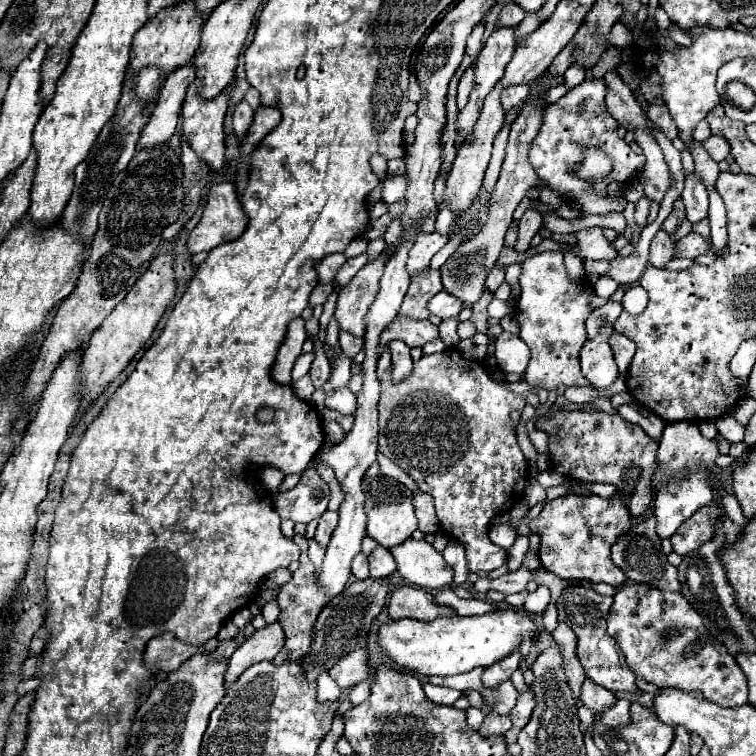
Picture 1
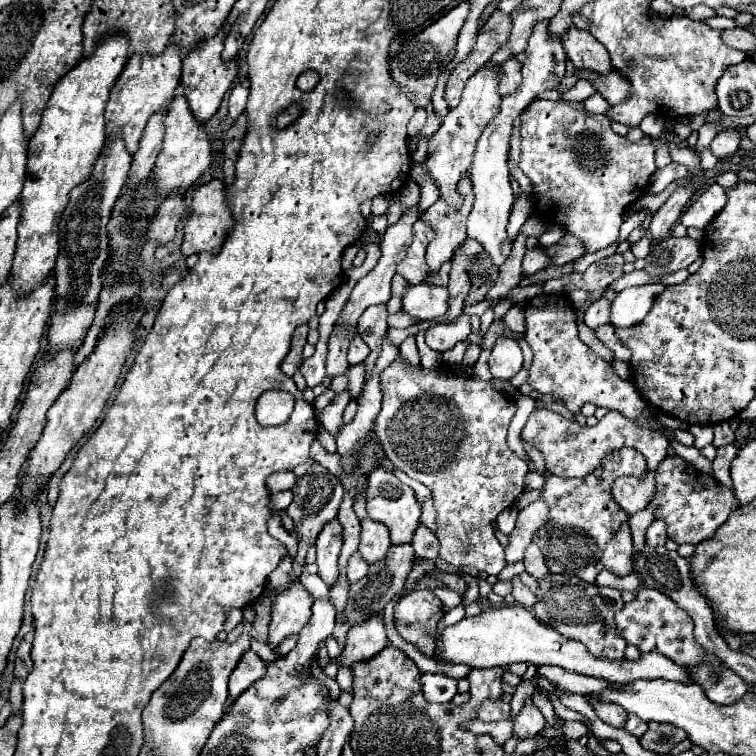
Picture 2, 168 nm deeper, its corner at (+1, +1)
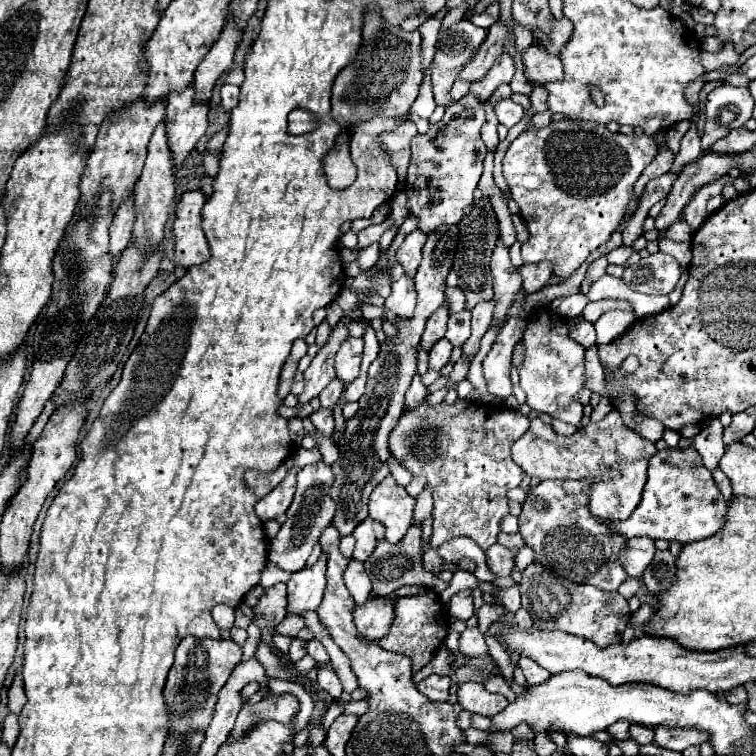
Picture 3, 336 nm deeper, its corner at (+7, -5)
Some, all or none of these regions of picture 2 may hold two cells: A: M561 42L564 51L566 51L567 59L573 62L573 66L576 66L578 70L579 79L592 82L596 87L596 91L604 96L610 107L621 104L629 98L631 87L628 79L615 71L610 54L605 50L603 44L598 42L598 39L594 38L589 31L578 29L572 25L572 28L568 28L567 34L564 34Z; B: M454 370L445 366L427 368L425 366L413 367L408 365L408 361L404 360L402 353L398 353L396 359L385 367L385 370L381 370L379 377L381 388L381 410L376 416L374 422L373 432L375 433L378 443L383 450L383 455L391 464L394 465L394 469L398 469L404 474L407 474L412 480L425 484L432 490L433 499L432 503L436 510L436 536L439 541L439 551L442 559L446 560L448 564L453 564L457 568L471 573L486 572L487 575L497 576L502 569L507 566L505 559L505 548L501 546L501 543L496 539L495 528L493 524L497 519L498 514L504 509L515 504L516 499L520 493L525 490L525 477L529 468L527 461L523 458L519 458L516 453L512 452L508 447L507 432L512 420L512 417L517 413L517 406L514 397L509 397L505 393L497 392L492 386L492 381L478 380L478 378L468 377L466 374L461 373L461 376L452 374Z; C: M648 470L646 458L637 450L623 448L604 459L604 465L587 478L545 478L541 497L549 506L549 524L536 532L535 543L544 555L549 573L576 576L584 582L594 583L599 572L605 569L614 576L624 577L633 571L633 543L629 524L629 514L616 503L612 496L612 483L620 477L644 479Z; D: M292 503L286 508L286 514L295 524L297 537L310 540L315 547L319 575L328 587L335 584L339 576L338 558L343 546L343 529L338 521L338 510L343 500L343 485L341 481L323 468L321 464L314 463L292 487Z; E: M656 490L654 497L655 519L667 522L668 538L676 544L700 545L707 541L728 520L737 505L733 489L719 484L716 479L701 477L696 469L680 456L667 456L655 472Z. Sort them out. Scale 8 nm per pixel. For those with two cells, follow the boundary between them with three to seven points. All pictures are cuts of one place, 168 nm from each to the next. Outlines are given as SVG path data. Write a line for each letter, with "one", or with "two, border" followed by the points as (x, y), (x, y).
A: two, border (578, 70), (588, 70), (601, 76), (614, 72)
B: one
C: one
D: two, border (336, 517), (334, 516), (319, 529), (314, 543)
E: one

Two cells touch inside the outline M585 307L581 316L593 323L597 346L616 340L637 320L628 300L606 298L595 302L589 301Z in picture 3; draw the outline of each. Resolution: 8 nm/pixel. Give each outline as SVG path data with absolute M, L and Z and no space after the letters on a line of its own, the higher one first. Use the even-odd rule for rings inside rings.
M606 298L595 302L589 301L585 307L581 316L584 316L585 320L591 323L597 322L602 314L609 311L633 312L628 300L615 300L614 298Z
M609 311L602 314L601 318L593 323L596 329L597 346L608 344L622 336L635 320L637 320L637 316L633 312Z

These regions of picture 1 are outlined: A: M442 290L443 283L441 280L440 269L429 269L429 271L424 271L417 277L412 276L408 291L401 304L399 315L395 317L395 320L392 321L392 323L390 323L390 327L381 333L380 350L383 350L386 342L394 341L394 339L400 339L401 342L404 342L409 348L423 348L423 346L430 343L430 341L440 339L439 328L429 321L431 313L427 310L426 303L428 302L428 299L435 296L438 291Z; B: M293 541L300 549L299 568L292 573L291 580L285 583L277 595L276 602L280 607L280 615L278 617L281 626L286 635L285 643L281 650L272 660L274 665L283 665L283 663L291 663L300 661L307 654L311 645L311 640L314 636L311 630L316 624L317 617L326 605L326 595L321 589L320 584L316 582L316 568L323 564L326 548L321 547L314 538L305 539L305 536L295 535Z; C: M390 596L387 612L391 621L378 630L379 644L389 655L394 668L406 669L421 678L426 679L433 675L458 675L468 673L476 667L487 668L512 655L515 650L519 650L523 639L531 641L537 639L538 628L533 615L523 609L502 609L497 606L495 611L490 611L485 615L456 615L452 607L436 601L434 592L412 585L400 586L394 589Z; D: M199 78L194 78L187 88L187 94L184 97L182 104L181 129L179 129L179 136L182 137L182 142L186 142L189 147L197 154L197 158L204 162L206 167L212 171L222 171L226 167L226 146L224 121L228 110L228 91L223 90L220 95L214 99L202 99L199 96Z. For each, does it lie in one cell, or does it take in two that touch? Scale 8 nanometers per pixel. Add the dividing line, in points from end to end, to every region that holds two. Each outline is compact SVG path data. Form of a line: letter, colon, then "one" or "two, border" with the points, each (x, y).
A: two, border (399, 316), (414, 319), (428, 320)
B: two, border (308, 540), (307, 556), (316, 567)
C: two, border (455, 615), (436, 617), (431, 620), (418, 620), (406, 617), (391, 620)
D: one

